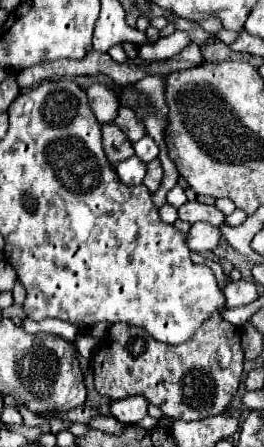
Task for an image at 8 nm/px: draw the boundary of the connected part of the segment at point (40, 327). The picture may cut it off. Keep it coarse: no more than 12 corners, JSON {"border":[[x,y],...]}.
{"border":[[59,318],[23,320],[30,334],[46,332],[75,342],[77,326]]}

